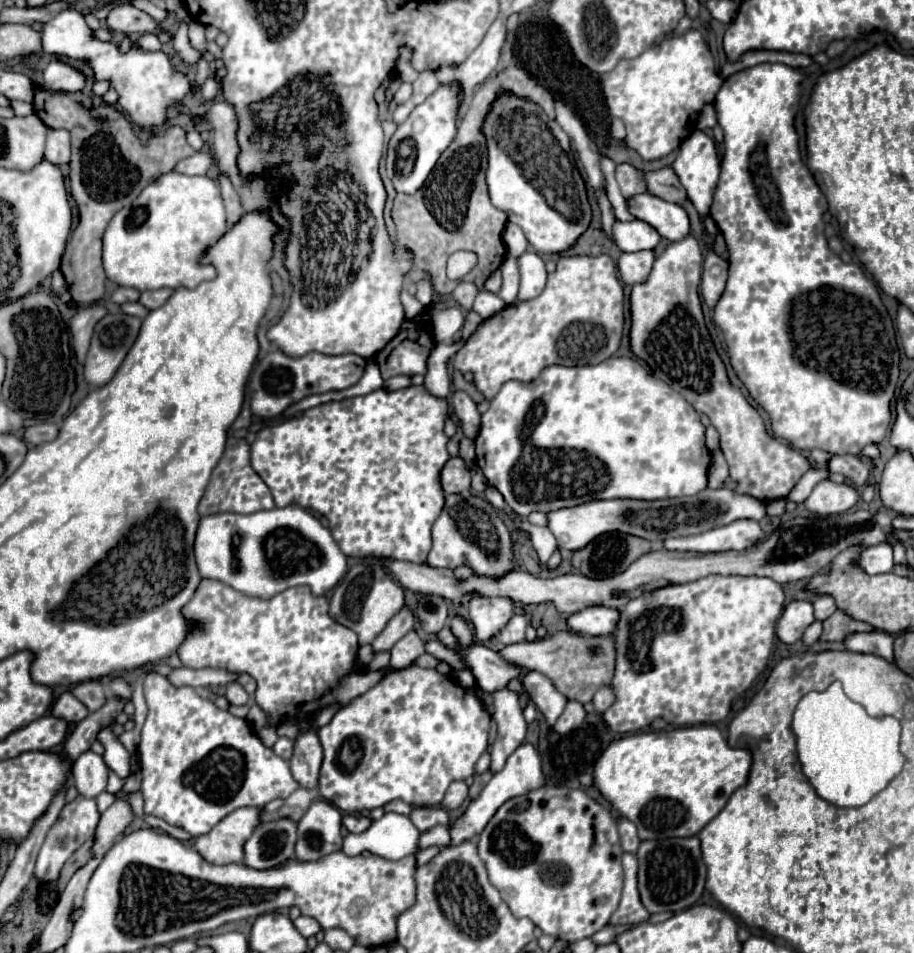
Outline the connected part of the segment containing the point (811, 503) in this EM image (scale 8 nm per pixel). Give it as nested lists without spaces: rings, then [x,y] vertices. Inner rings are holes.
[[[825,479],[805,499],[805,507],[813,515],[837,515],[851,509],[857,503],[857,499],[859,499],[859,491],[853,485]]]

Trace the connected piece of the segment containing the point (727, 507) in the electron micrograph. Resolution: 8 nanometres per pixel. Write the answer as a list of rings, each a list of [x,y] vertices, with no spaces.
[[[721,487],[721,489],[703,489],[691,497],[677,497],[677,499],[661,499],[661,501],[637,501],[637,499],[611,499],[611,501],[589,501],[587,505],[577,505],[571,509],[557,509],[547,513],[549,529],[557,537],[557,545],[561,549],[577,551],[587,545],[593,537],[621,531],[629,535],[637,535],[649,541],[667,539],[667,537],[685,537],[705,533],[715,527],[729,525],[737,519],[753,519],[759,521],[765,517],[765,503],[751,497],[737,493],[735,489]]]

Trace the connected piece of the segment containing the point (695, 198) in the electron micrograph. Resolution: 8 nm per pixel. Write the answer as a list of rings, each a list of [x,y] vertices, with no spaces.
[[[695,131],[681,145],[673,169],[679,175],[689,201],[695,205],[697,213],[705,217],[713,203],[713,193],[721,173],[715,141],[703,131]]]

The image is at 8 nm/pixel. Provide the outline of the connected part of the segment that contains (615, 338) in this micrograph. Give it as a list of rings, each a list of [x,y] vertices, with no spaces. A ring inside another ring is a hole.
[[[561,255],[543,293],[485,319],[451,365],[473,373],[475,387],[493,399],[507,381],[535,381],[549,365],[597,365],[609,359],[623,333],[623,287],[609,255]]]

